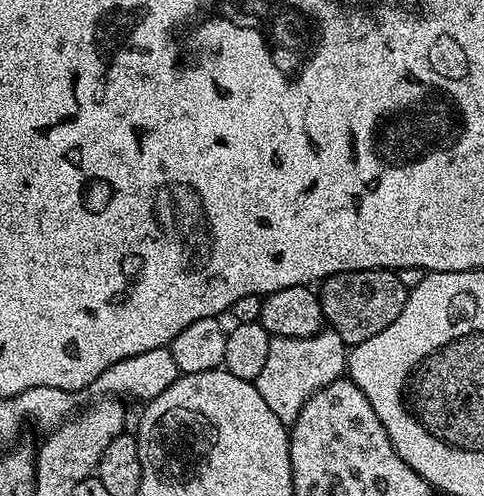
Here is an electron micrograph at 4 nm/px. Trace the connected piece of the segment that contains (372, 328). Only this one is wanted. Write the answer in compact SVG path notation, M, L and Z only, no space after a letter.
M371 268L339 272L326 277L319 285L320 309L327 327L340 335L345 346L355 346L366 342L366 338L374 338L374 334L382 334L402 314L410 289L396 276L399 275L391 268Z

